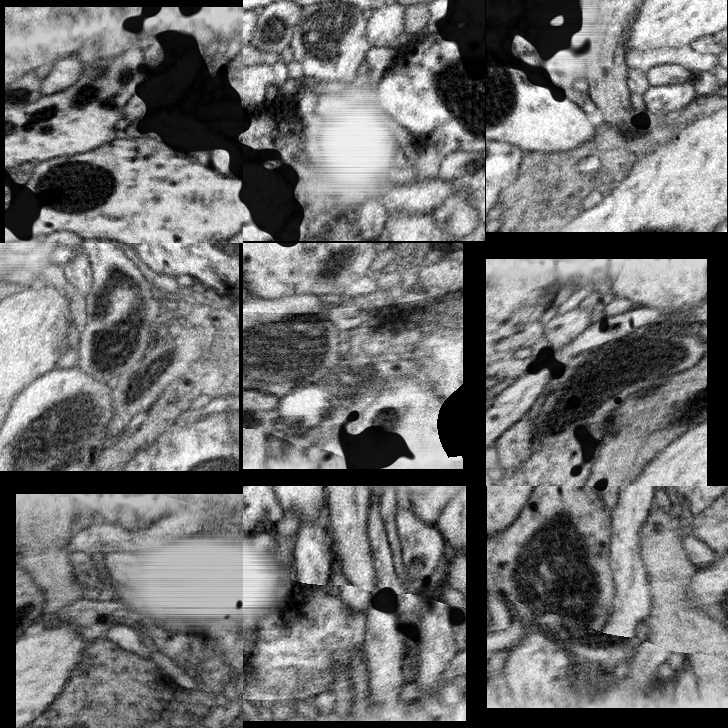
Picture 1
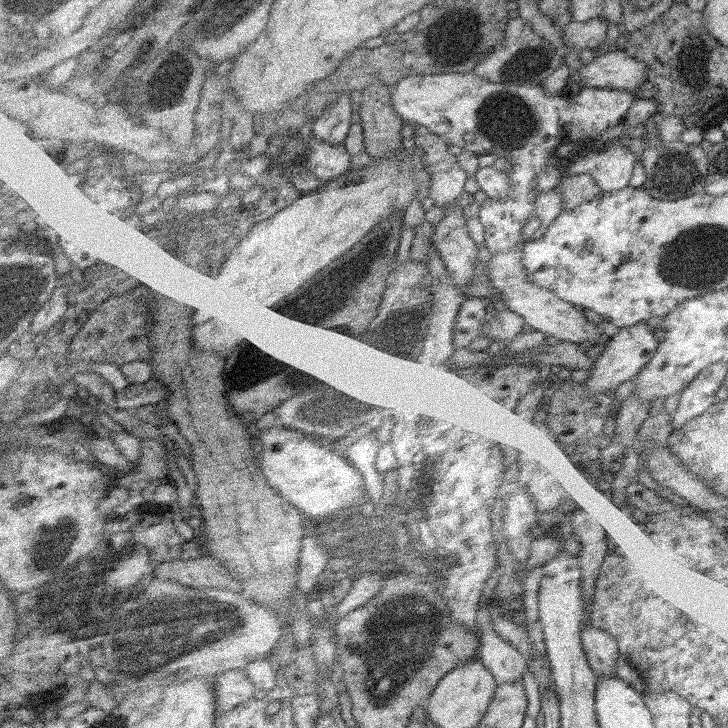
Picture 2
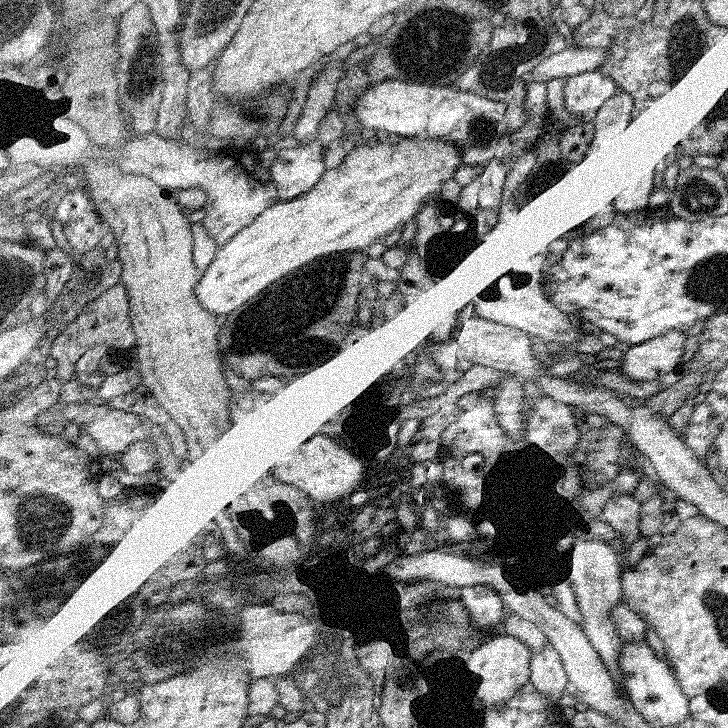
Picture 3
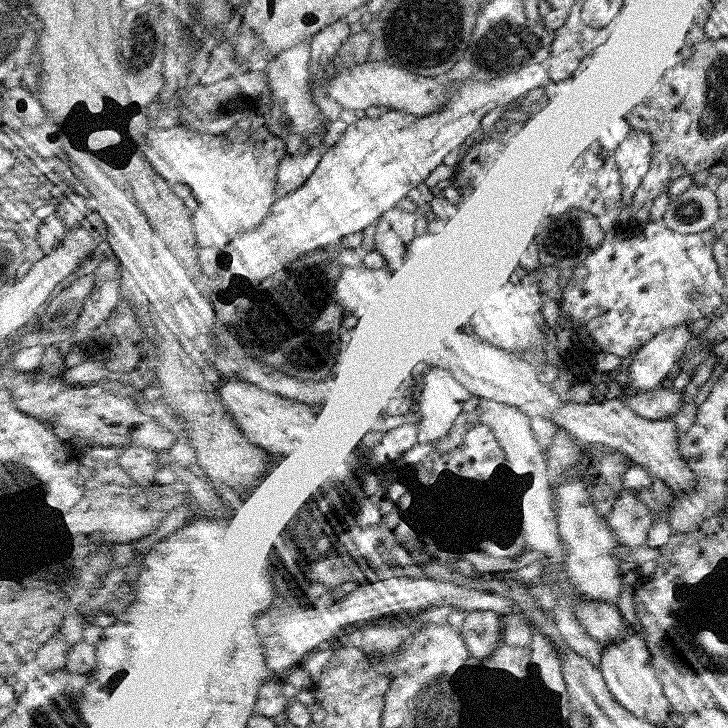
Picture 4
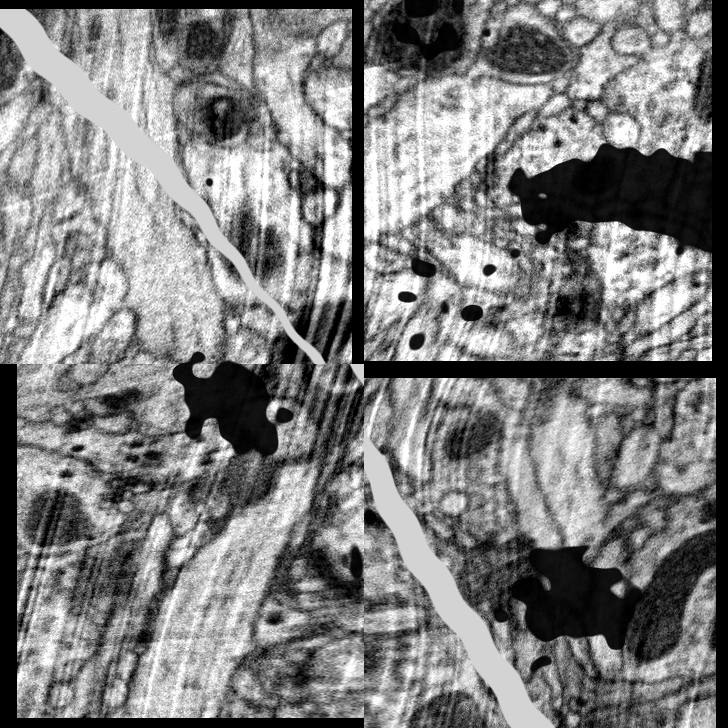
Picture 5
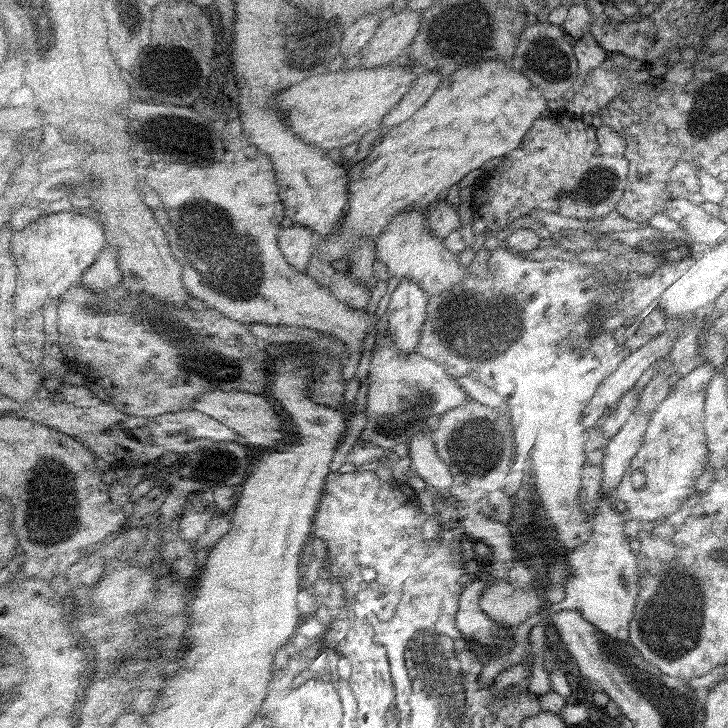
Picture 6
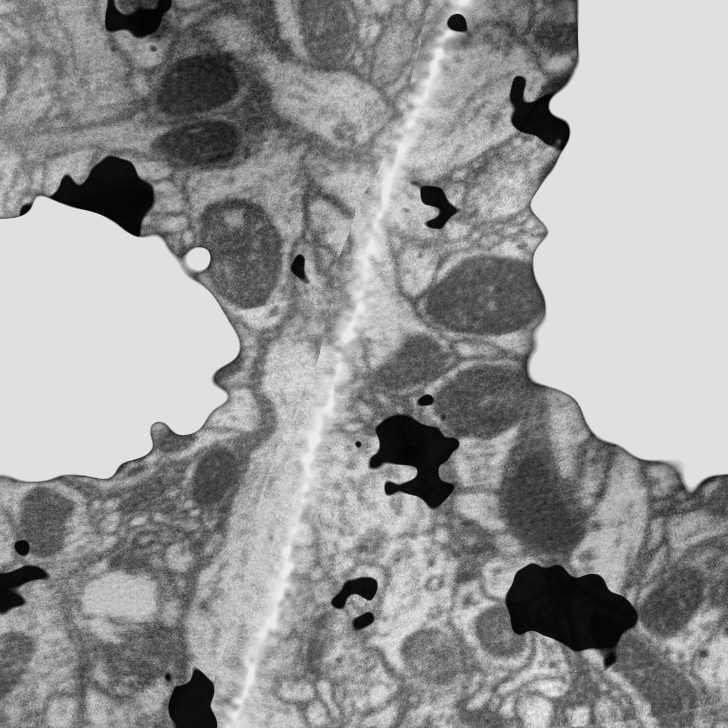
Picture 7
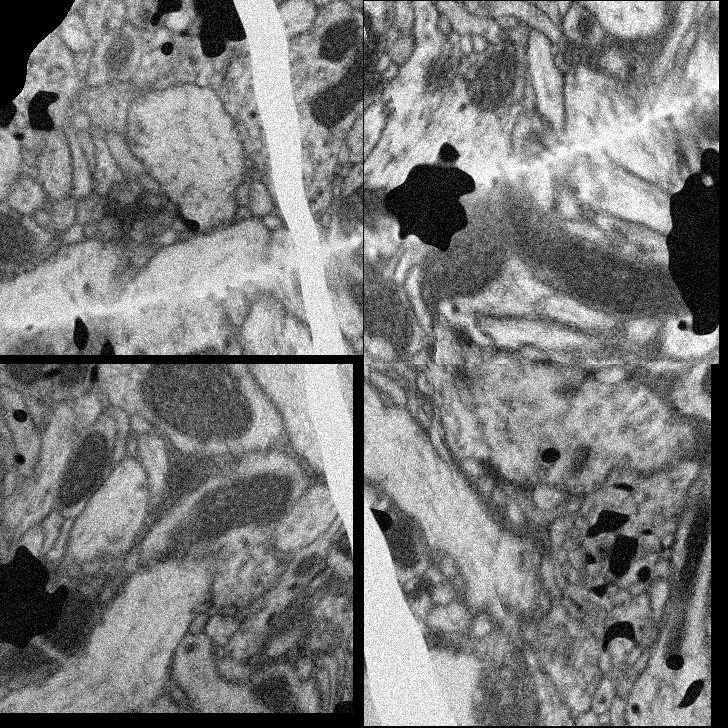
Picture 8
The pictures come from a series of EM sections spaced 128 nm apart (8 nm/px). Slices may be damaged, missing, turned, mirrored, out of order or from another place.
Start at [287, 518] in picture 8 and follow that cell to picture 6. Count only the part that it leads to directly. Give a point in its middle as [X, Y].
[252, 415]

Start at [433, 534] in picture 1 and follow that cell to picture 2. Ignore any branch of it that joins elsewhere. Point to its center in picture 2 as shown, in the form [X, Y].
[507, 664]

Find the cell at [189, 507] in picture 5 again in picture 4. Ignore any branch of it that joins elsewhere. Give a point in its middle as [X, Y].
[140, 462]

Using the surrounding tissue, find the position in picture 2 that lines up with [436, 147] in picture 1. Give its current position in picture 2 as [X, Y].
[556, 79]

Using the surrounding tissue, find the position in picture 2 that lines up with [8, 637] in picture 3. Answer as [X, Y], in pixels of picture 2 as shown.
[13, 649]

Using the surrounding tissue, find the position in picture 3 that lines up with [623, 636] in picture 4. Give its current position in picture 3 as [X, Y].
[629, 620]

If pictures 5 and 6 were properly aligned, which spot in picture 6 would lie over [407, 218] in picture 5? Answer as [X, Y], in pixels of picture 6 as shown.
[384, 241]

